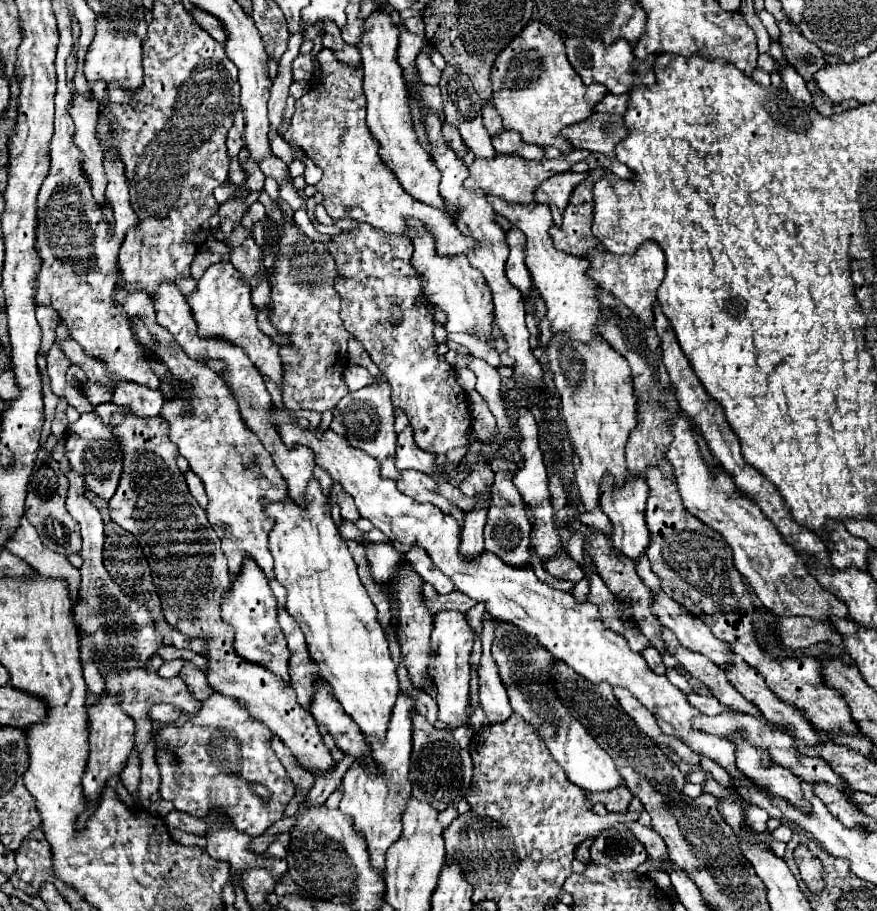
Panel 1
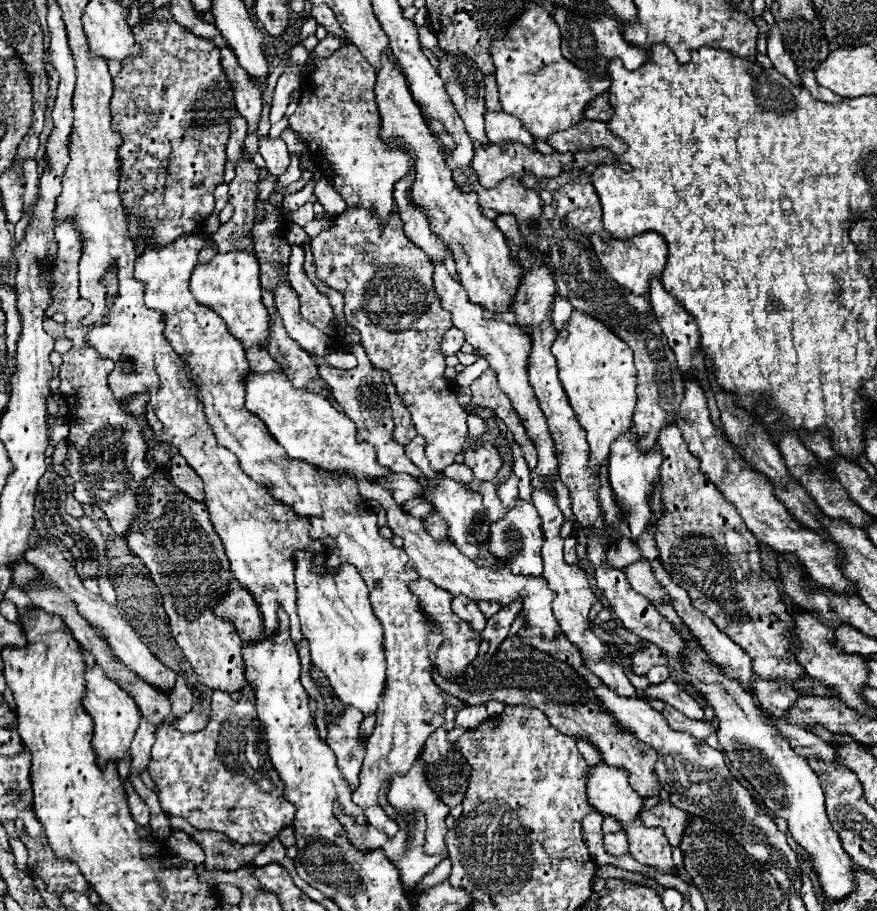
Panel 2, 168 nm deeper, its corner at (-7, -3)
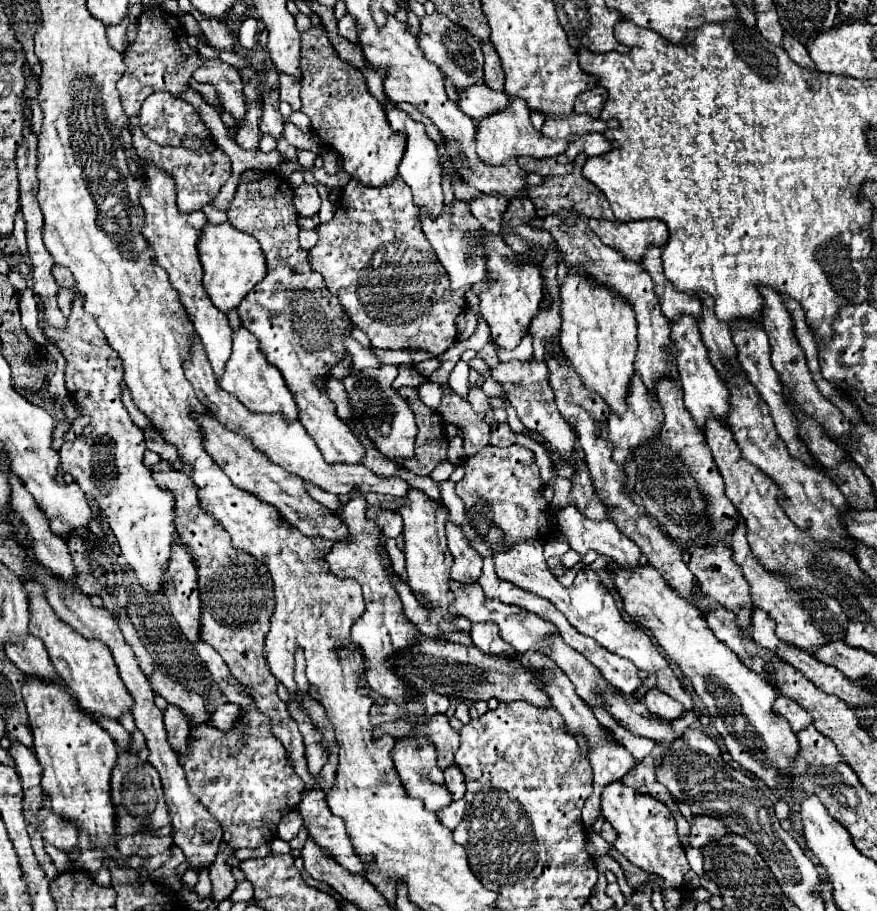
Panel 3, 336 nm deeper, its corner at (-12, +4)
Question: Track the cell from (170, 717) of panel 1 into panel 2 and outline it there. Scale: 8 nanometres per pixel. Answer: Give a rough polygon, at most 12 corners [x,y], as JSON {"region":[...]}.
{"region":[[183,714],[171,722],[179,732],[197,732],[207,724],[205,714]]}

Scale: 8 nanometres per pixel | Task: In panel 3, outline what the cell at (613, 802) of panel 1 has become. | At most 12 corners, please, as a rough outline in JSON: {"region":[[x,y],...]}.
{"region":[[698,815],[690,825],[690,847],[732,833],[722,821]]}

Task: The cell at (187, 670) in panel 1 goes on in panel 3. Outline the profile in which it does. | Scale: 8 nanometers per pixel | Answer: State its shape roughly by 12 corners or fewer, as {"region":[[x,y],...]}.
{"region":[[174,705],[164,709],[168,743],[176,755],[188,751],[188,717]]}

